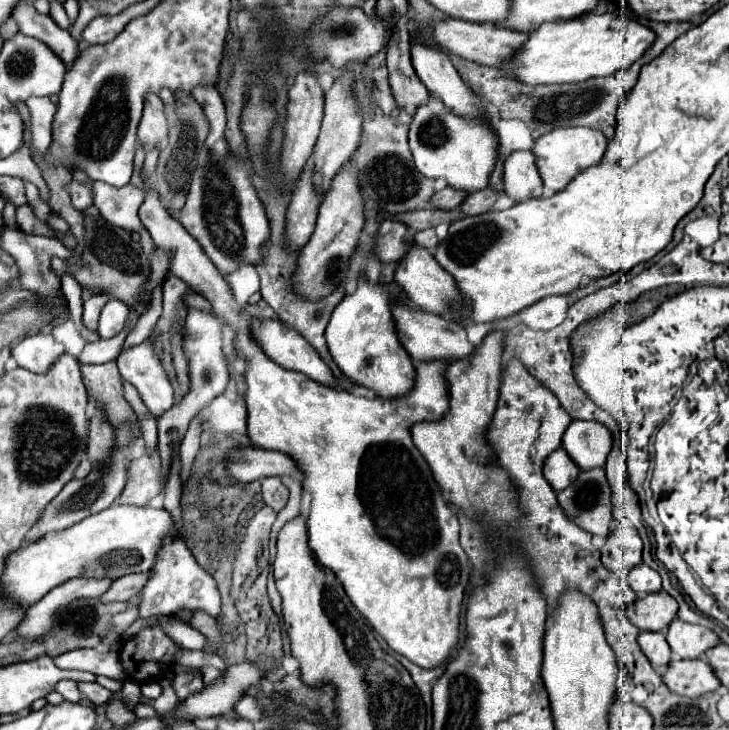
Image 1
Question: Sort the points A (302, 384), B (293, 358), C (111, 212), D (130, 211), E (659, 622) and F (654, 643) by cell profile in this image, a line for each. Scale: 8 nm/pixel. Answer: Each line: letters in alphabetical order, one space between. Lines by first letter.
A
B
C D
E
F

